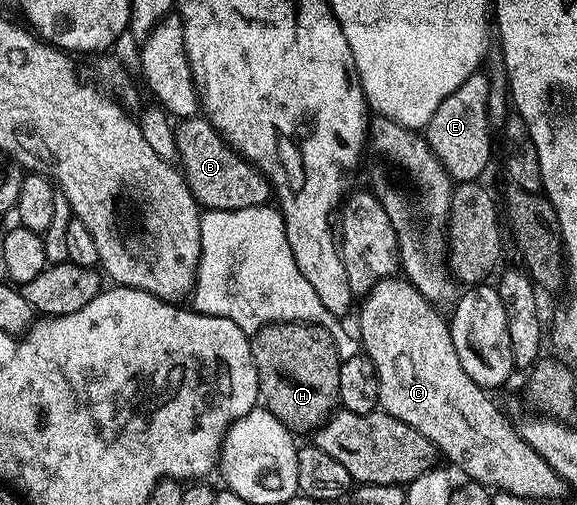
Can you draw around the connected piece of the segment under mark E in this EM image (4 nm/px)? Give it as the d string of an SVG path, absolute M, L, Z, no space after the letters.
M482 75L471 76L437 110L433 110L433 118L429 118L425 129L425 139L431 147L437 162L455 182L475 182L487 168L491 158L491 144L487 141L489 114L485 109L489 84L482 80Z

